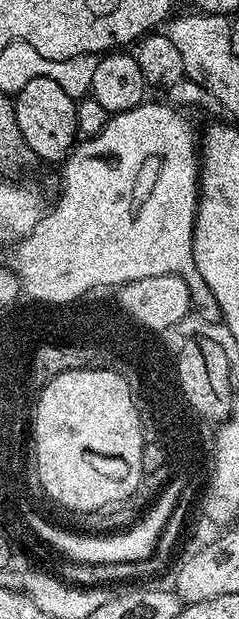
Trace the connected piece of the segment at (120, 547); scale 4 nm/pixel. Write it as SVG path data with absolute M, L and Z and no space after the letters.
M175 481L168 482L166 490L156 495L154 502L148 507L147 512L134 522L131 527L118 533L108 534L75 534L60 526L55 529L55 536L51 540L50 549L59 551L67 556L72 563L81 564L124 564L127 561L141 561L154 555L155 547L159 543L160 534L167 525L176 505L180 503L186 493L187 486L175 486Z

